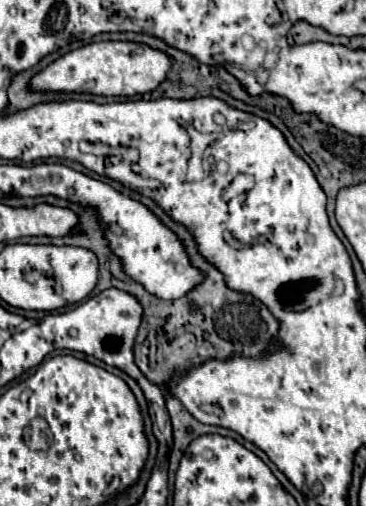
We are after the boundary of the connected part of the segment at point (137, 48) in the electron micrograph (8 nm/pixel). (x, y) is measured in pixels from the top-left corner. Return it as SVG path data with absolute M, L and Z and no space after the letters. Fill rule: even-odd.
M99 41L83 45L61 59L53 61L47 69L31 79L31 89L35 91L67 91L67 93L95 93L107 97L131 97L143 95L159 87L171 69L173 59L149 45L133 41Z

